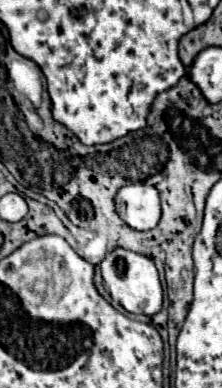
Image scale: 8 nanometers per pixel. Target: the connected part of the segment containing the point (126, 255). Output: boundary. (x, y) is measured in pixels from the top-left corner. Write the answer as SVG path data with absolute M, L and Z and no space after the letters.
M116 248L102 260L100 270L102 270L102 278L104 278L104 284L110 292L110 296L116 302L120 302L128 312L146 314L146 316L154 316L160 312L162 286L160 286L160 278L158 278L158 270L150 258L124 250L124 248Z

